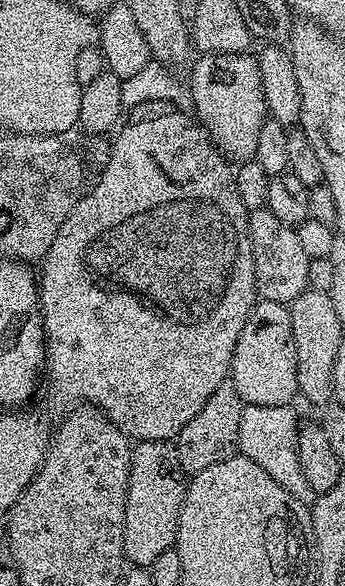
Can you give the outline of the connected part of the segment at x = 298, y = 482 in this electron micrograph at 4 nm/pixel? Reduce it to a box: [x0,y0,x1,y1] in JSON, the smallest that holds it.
[239,405,316,504]

